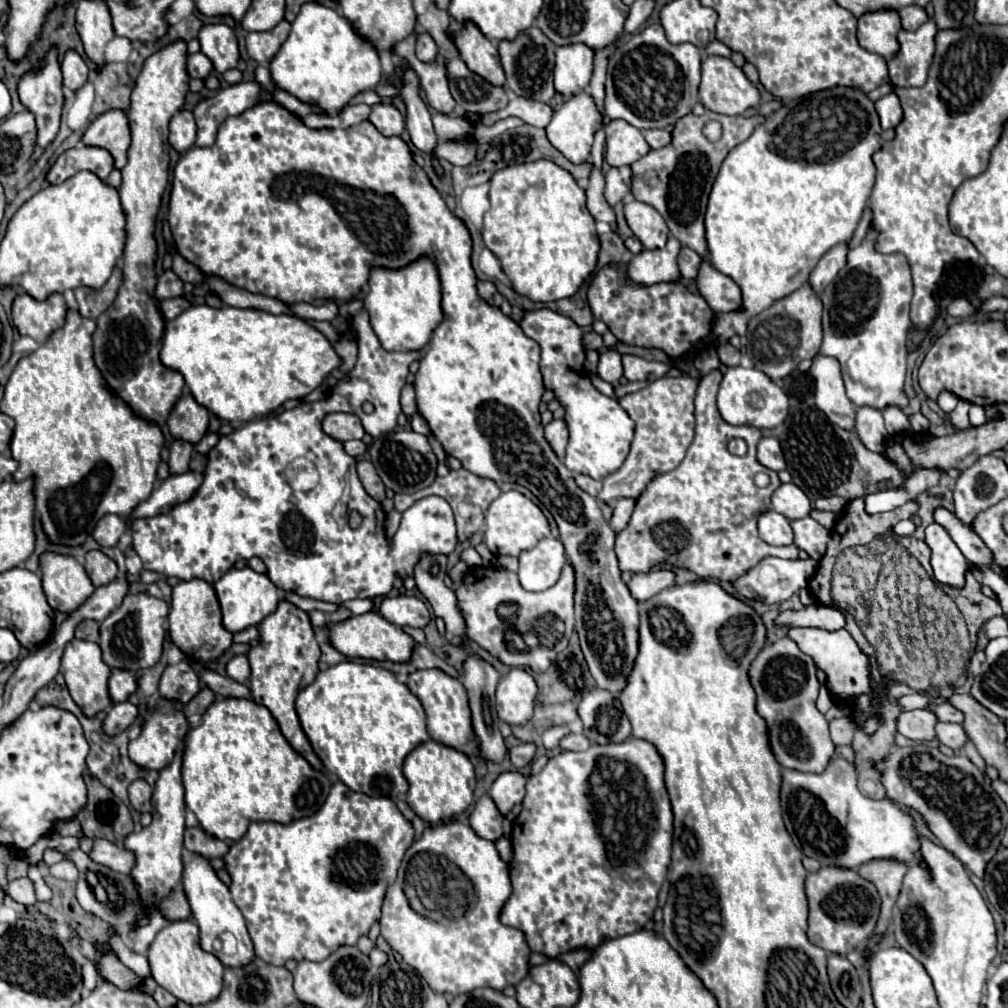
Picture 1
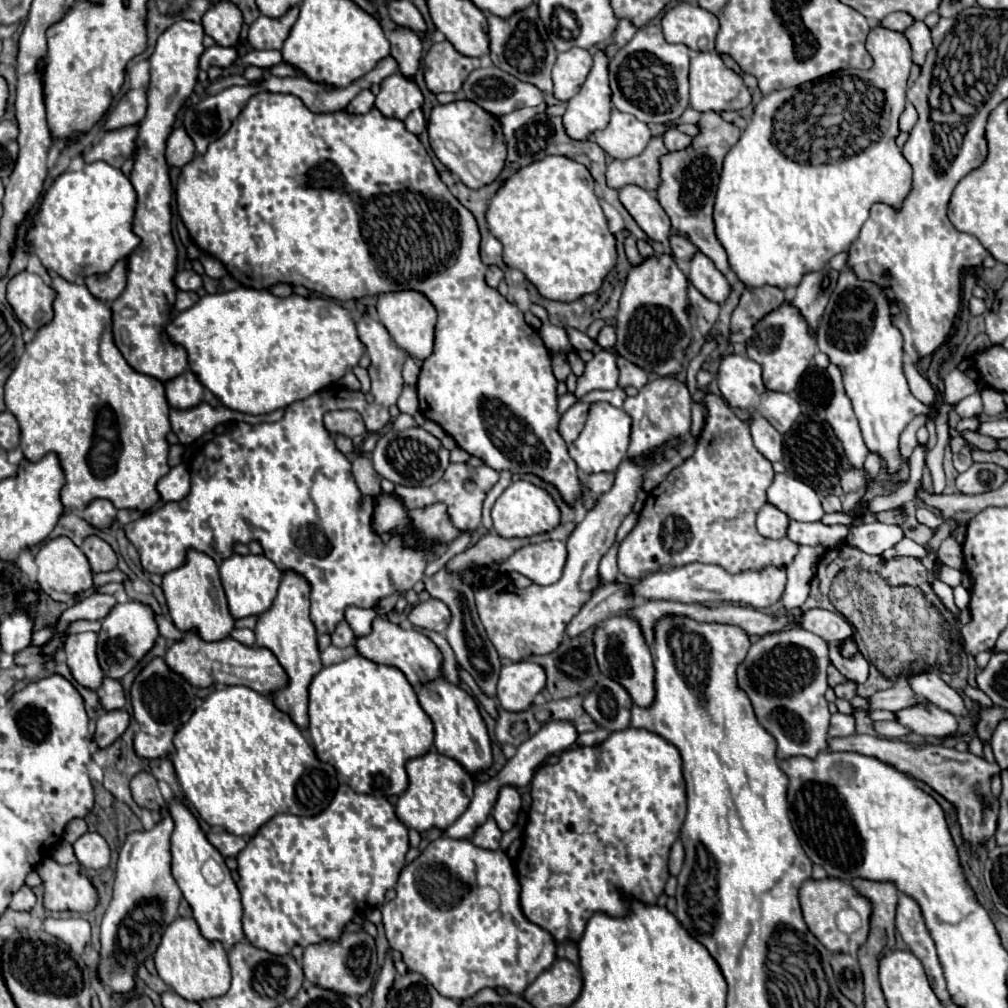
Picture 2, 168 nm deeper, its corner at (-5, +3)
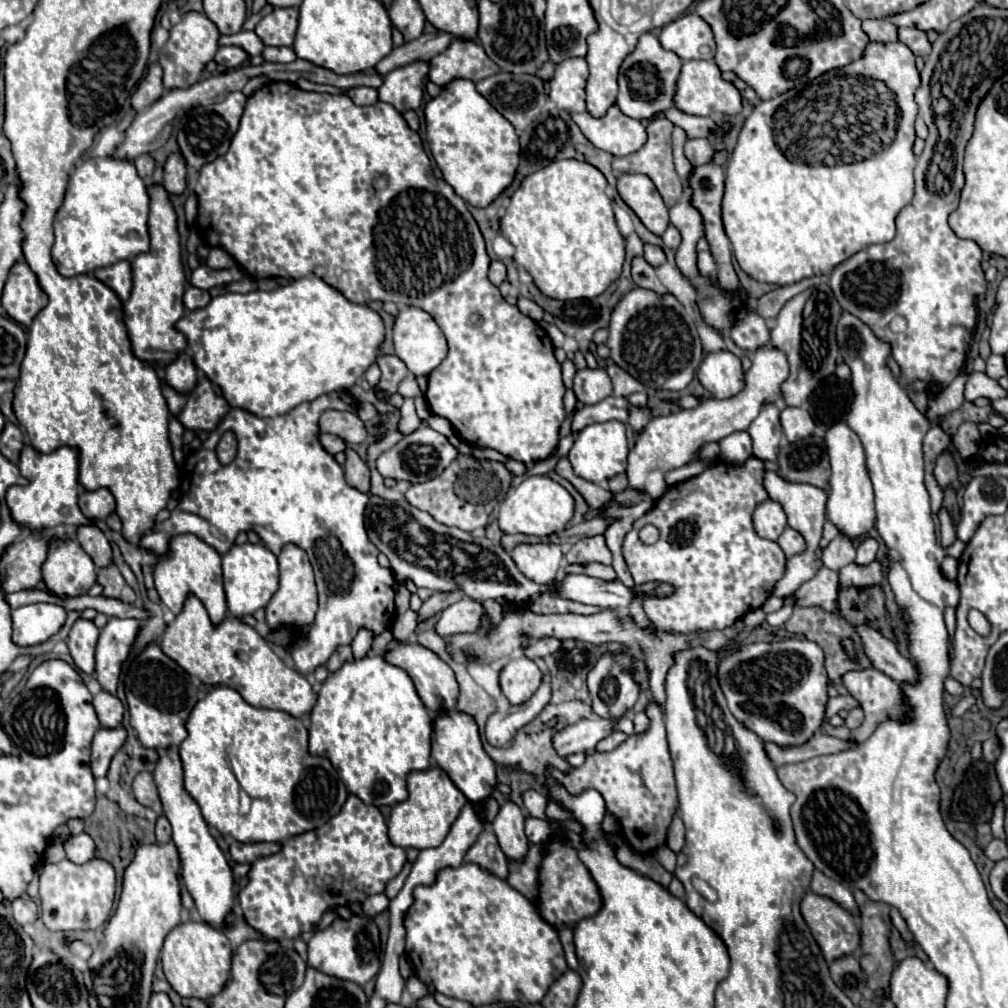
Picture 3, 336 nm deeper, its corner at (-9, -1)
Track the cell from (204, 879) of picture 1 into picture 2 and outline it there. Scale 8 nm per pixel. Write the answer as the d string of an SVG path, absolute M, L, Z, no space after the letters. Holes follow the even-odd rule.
M175 801L167 803L171 817L175 821L175 831L171 835L171 853L173 853L173 877L177 885L183 891L183 897L193 909L193 917L201 929L201 935L209 941L219 941L225 947L233 947L245 939L243 933L243 907L241 907L241 895L237 891L235 881L231 879L231 873L227 865L223 863L221 853L205 839L205 833L201 831L197 819L191 815L191 811L185 805L179 805ZM207 859L215 859L223 871L225 871L225 881L221 885L209 885L203 875L201 875L201 865Z

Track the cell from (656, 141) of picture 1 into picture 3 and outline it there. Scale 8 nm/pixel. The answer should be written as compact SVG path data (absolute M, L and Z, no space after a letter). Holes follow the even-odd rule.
M689 139L685 143L685 155L695 167L699 167L699 165L705 165L705 163L713 161L715 149L713 149L709 139Z

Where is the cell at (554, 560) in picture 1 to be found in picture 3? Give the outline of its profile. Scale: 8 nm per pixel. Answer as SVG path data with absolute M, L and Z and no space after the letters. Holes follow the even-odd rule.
M521 543L511 551L511 557L527 579L535 583L551 583L557 575L563 553L561 547L553 543Z

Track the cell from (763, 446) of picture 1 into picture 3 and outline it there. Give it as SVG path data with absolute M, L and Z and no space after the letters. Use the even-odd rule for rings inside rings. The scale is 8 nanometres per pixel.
M765 403L761 407L757 419L749 425L749 435L753 439L753 453L759 459L775 461L779 441L783 437L783 429L779 423L779 405L777 403Z

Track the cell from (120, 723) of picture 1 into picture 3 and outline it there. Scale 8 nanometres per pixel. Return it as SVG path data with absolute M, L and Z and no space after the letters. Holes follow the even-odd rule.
M123 727L115 729L99 729L93 737L91 745L91 771L93 777L105 777L109 771L109 763L117 749L123 745L127 733Z

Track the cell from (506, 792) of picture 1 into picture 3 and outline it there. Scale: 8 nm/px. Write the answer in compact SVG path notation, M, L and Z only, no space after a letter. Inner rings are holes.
M505 803L497 817L493 819L491 827L499 841L501 851L505 853L507 861L523 861L529 851L529 841L523 833L523 813L515 803Z

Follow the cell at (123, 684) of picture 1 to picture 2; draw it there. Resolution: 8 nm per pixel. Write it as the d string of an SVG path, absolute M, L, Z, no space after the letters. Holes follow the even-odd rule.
M103 679L103 687L99 689L99 699L105 711L121 709L125 705L125 689L117 679Z

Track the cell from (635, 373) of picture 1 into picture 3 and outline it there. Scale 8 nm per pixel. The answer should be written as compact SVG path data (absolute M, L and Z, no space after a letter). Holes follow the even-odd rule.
M615 363L607 365L607 375L613 383L613 395L615 397L629 397L635 391L643 391L643 385L639 381L635 381L627 371L617 367Z

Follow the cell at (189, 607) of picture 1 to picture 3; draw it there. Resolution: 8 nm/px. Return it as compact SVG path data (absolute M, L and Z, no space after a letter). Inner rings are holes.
M191 533L175 535L169 541L169 551L165 555L159 555L157 567L155 567L155 589L161 597L161 601L175 615L183 609L183 601L187 599L189 593L197 595L203 601L213 623L223 621L223 617L227 613L227 601L225 601L223 579L221 579L221 557L211 545L207 545L203 539L199 539Z

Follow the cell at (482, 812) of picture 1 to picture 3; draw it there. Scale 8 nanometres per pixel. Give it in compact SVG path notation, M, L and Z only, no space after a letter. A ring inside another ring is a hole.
M485 827L481 831L477 841L467 851L465 863L475 863L475 865L479 865L481 869L489 871L491 875L495 875L499 879L507 879L509 877L507 857L503 855L503 851L501 851L501 847L497 843L497 837L493 835L491 827Z

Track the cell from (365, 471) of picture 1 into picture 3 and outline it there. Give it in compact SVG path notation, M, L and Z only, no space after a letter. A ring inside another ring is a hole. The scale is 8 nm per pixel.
M351 447L345 449L345 455L347 455L347 461L343 465L345 481L351 487L369 495L369 467L367 467L367 463Z

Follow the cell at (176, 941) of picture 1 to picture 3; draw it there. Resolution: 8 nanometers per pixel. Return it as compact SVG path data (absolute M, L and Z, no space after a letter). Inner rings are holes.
M191 919L179 923L167 935L161 951L161 963L163 963L163 971L167 973L167 981L181 997L209 999L217 995L227 983L231 971L231 951L233 951L231 943L223 931Z

